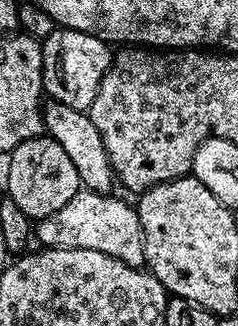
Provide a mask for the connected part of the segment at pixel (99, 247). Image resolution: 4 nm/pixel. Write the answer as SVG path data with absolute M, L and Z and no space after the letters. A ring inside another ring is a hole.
M80 189L59 212L40 219L35 226L35 238L42 247L60 248L91 248L95 252L103 252L107 256L115 256L123 264L138 268L146 265L145 237L141 221L136 209L129 206L121 198L113 198L112 193L96 194L93 190Z

